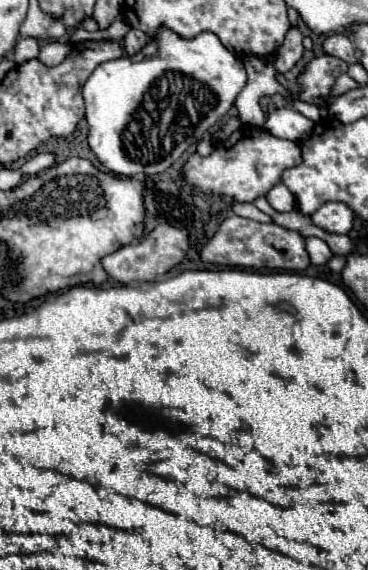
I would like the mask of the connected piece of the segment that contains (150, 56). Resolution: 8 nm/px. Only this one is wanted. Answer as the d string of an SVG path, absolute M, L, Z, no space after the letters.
M161 29L157 39L151 39L137 55L101 63L83 85L85 119L89 127L87 145L99 163L115 175L133 177L137 173L163 173L233 107L245 83L247 73L243 63L221 45L217 35L199 33L193 39L181 39L173 31Z

